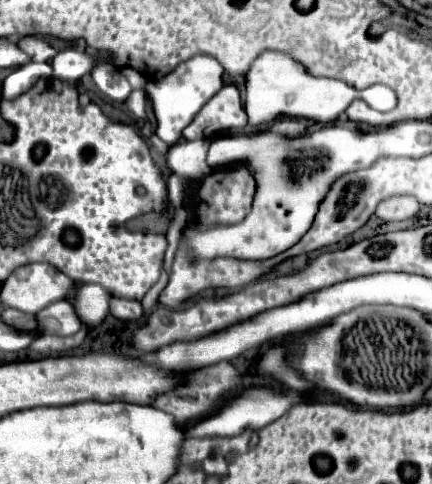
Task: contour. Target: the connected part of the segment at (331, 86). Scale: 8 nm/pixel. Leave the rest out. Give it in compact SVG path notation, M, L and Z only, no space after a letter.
M266 49L252 61L246 73L244 109L248 113L250 125L270 123L280 115L304 117L318 123L332 123L338 119L340 113L346 111L350 101L354 101L356 97L358 91L350 89L350 85L338 79L314 77L300 61L294 61L288 53Z

